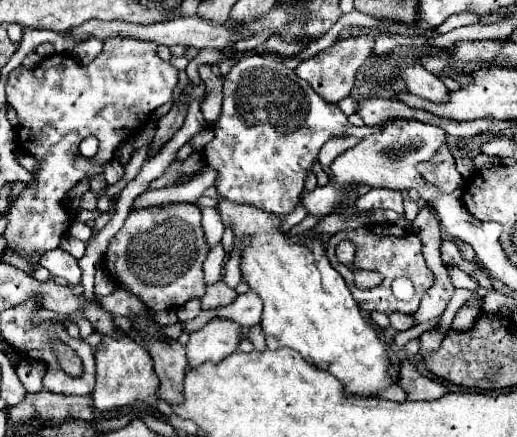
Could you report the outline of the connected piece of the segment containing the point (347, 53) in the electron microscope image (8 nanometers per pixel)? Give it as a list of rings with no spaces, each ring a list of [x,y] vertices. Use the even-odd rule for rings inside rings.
[[[383,18],[381,22],[383,22],[383,26],[371,26],[371,28],[359,30],[359,32],[351,32],[351,36],[341,38],[341,40],[335,42],[331,48],[319,52],[317,56],[309,58],[307,62],[301,62],[295,72],[299,74],[299,78],[303,78],[305,82],[309,82],[309,84],[313,86],[313,90],[315,90],[321,98],[325,98],[327,102],[337,104],[339,100],[343,100],[343,98],[349,96],[349,92],[351,92],[351,88],[353,88],[353,84],[355,84],[357,70],[359,70],[361,64],[371,56],[371,50],[373,50],[373,46],[375,46],[375,38],[387,32],[387,28],[385,28],[387,24],[393,24],[393,22],[397,24],[397,20],[391,20],[391,18]]]

